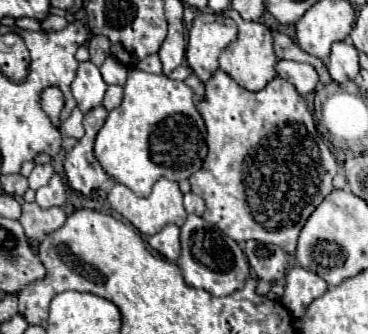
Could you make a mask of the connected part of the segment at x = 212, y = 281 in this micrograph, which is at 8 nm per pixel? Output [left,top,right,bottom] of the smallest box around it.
[178,215,250,295]

